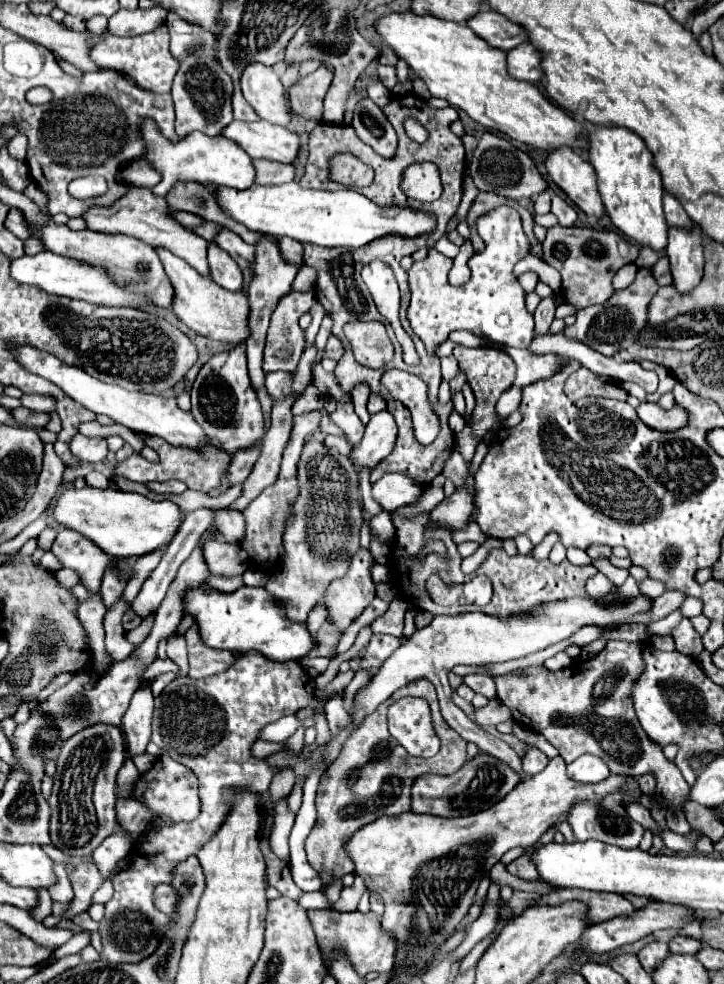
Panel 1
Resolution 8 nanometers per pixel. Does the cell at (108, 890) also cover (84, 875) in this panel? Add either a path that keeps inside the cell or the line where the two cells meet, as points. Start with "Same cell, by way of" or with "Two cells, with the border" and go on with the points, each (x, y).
Two cells, with the border (92, 906), (91, 903), (93, 894), (95, 894), (95, 892), (104, 884), (106, 879)

